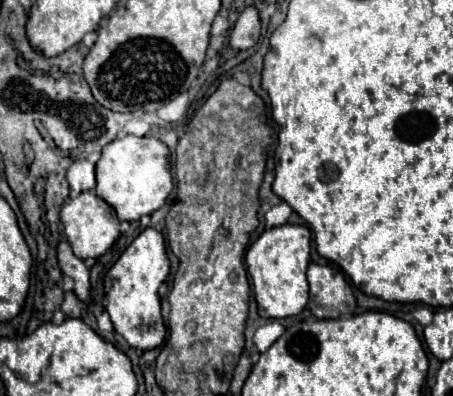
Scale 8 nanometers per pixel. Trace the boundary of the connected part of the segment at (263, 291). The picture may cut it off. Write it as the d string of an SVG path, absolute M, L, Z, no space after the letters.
M284 224L268 228L246 252L246 266L254 284L254 296L258 312L264 318L286 318L296 316L308 304L308 282L306 268L310 264L310 240L312 232L308 226Z

